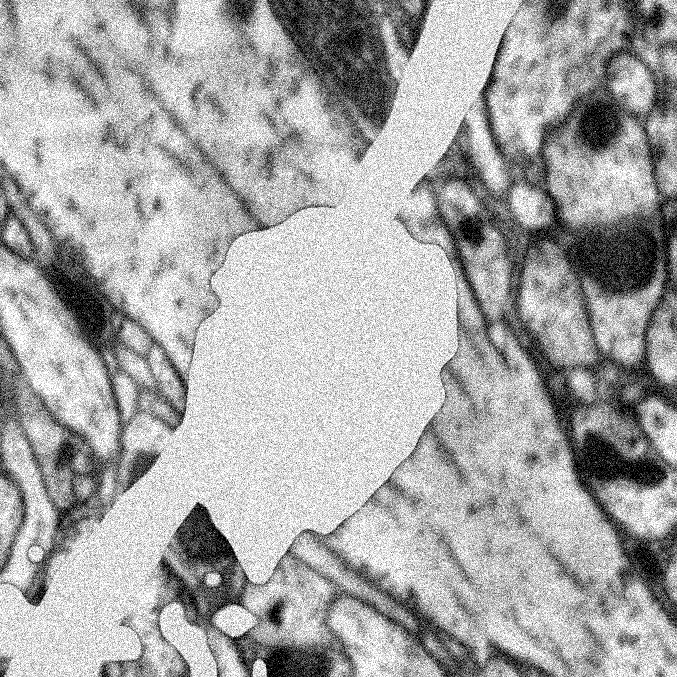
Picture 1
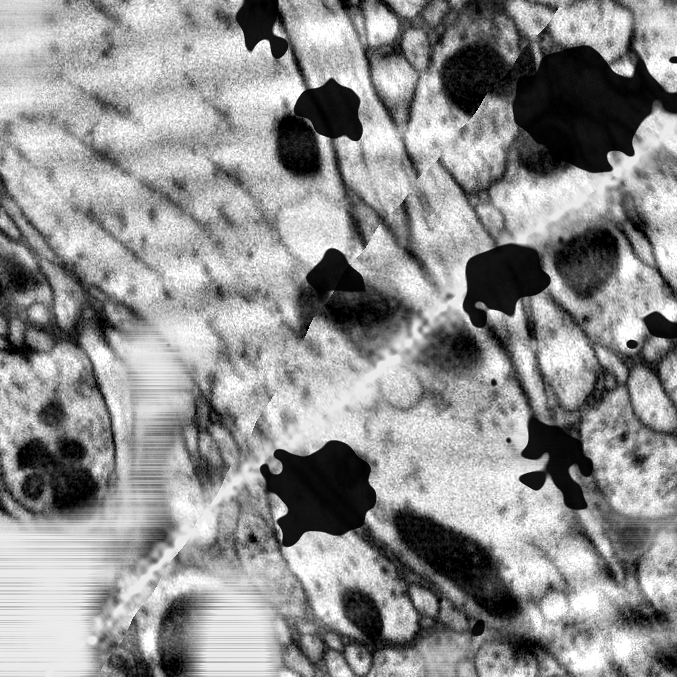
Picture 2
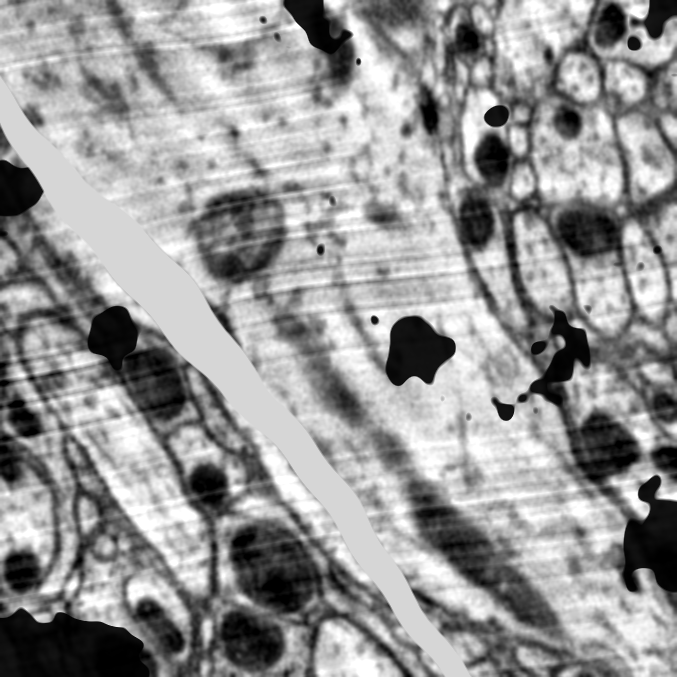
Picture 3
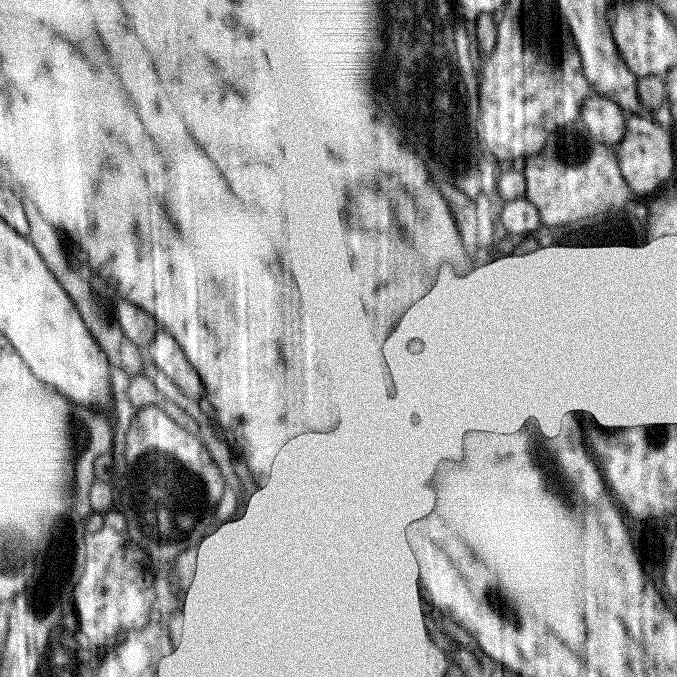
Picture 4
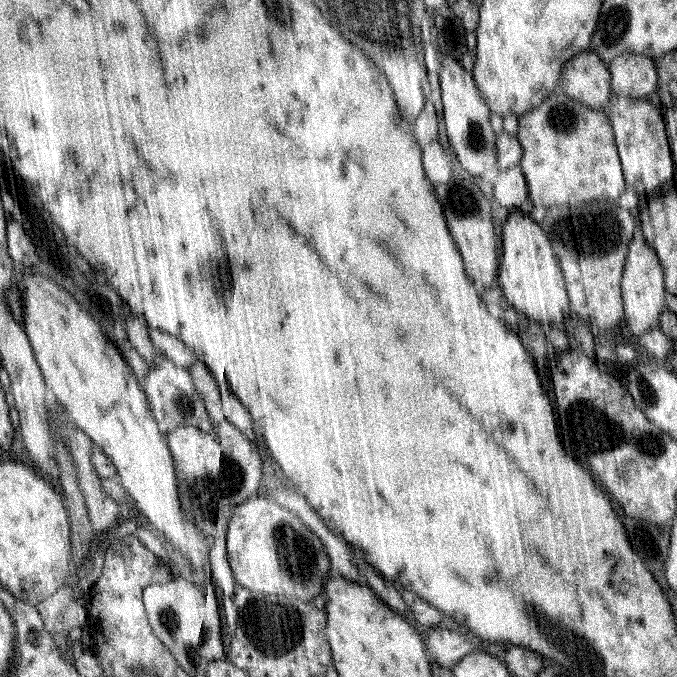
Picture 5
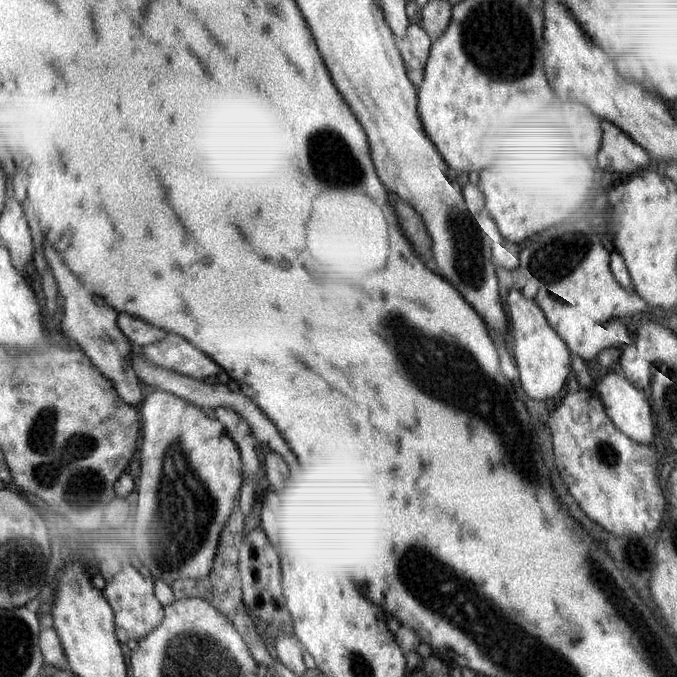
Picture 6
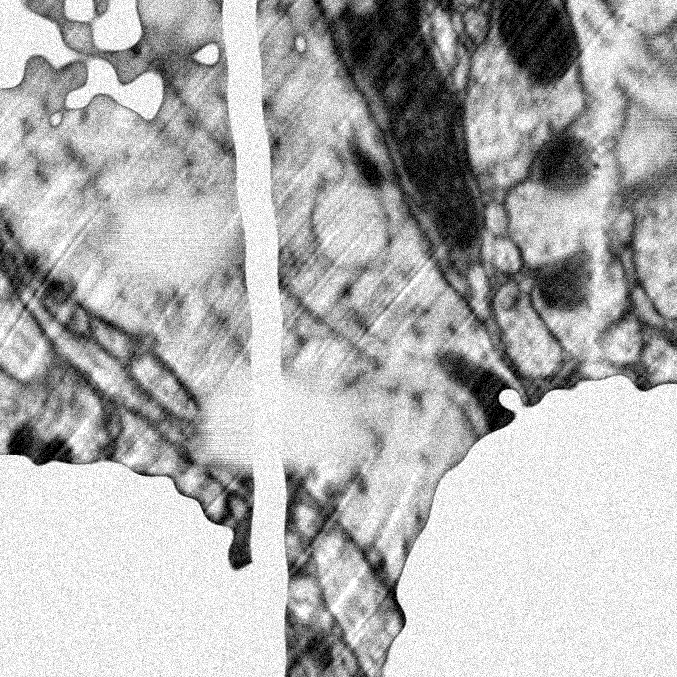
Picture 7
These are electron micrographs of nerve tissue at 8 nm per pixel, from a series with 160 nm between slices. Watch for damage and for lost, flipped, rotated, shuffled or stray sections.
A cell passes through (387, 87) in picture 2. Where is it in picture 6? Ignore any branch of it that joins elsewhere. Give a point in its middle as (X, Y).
(416, 49)

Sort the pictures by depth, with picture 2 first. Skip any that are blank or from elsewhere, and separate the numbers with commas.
2, 6, 7, 4, 1, 5, 3

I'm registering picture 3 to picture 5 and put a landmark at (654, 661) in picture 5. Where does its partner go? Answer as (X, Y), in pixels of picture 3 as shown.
(676, 672)

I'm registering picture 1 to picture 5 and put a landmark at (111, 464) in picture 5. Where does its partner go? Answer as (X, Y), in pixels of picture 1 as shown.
(85, 455)

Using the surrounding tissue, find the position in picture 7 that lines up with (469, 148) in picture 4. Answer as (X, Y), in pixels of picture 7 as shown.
(455, 164)

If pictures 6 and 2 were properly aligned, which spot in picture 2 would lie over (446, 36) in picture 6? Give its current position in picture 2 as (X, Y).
(435, 67)

